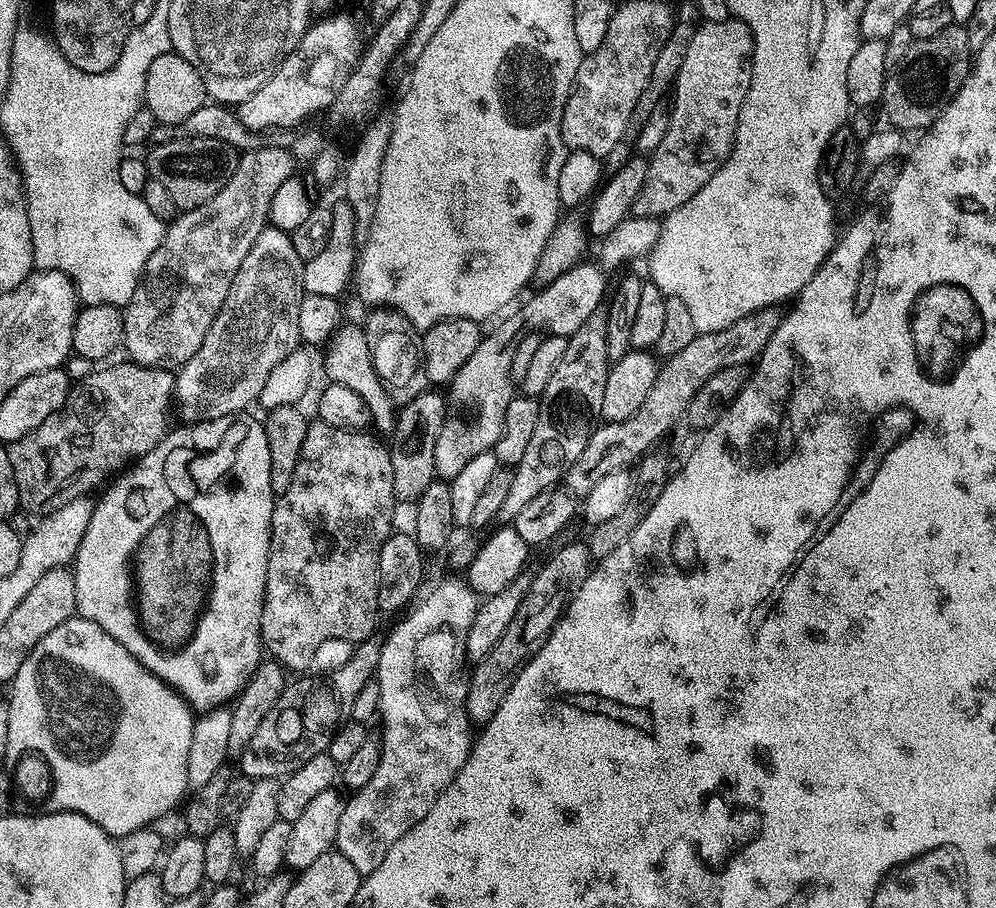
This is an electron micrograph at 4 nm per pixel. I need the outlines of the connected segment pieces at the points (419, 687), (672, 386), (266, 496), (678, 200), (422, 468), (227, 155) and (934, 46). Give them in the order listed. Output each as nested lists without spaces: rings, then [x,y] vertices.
[[[456,576],[442,577],[426,592],[399,617],[401,620],[393,626],[392,633],[380,644],[374,677],[380,699],[380,761],[374,769],[374,778],[347,797],[342,818],[338,818],[335,851],[353,864],[361,878],[378,870],[390,846],[430,814],[430,806],[434,806],[438,794],[450,786],[472,752],[474,724],[468,717],[469,681],[460,671],[468,656],[467,638],[474,622],[478,596],[467,579],[459,580]]]
[[[773,306],[750,314],[746,318],[738,318],[730,326],[722,330],[699,333],[686,350],[678,350],[678,354],[667,357],[660,365],[660,373],[650,386],[650,394],[646,394],[646,402],[642,402],[636,415],[622,422],[604,422],[593,428],[590,442],[586,442],[586,450],[578,454],[578,462],[570,466],[566,477],[567,487],[573,496],[583,498],[595,484],[610,470],[628,468],[635,465],[645,452],[655,449],[656,444],[676,424],[676,419],[683,417],[688,411],[690,398],[702,390],[702,382],[714,378],[718,370],[738,366],[748,366],[760,359],[762,350],[766,350],[766,342],[778,330],[782,319],[779,307]]]
[[[252,414],[200,420],[192,422],[196,424],[190,425],[189,428],[173,427],[159,446],[141,456],[127,471],[117,475],[103,489],[104,497],[95,501],[90,526],[86,526],[86,534],[78,546],[74,561],[78,615],[83,620],[92,620],[102,626],[102,630],[106,630],[110,638],[118,638],[118,642],[122,642],[122,646],[126,646],[126,650],[130,650],[134,658],[138,658],[160,680],[167,681],[172,688],[180,692],[197,713],[217,708],[227,701],[226,698],[231,699],[243,688],[244,683],[252,677],[252,672],[262,662],[260,615],[264,605],[266,566],[270,554],[274,493],[270,486],[270,442],[266,442],[263,423],[248,415]]]
[[[729,18],[722,22],[703,21],[697,27],[694,38],[690,38],[690,46],[686,49],[686,58],[682,58],[682,70],[678,70],[678,78],[674,85],[674,91],[671,93],[672,108],[668,112],[668,129],[662,138],[662,142],[657,146],[656,151],[651,153],[648,160],[648,169],[646,170],[646,180],[642,186],[642,190],[636,198],[634,207],[637,216],[655,216],[663,218],[669,216],[674,210],[678,210],[678,206],[682,206],[686,202],[690,202],[690,198],[694,198],[694,194],[698,194],[698,190],[702,190],[702,186],[706,186],[706,182],[710,182],[710,178],[714,178],[714,174],[726,162],[726,158],[732,149],[732,143],[736,137],[736,127],[738,126],[738,114],[742,110],[742,102],[746,102],[746,94],[750,90],[750,78],[752,77],[752,35],[745,24],[735,18]]]
[[[425,390],[422,394],[418,394],[418,398],[414,398],[399,409],[395,429],[390,436],[392,439],[392,444],[390,440],[390,451],[394,466],[394,494],[397,501],[415,502],[422,494],[422,490],[426,490],[426,486],[430,486],[430,482],[437,479],[436,467],[434,466],[434,442],[438,442],[438,434],[442,430],[442,422],[448,413],[448,406],[445,397],[439,396],[436,392],[439,391]]]
[[[177,138],[156,142],[151,145],[153,148],[146,155],[148,174],[151,179],[162,182],[170,198],[174,198],[174,206],[180,212],[189,212],[214,198],[222,186],[232,176],[236,169],[237,157],[233,149],[227,144],[211,140],[210,138]]]
[[[955,22],[946,30],[942,30],[942,34],[934,34],[934,38],[913,39],[912,45],[906,50],[906,54],[902,54],[902,62],[891,65],[884,83],[882,109],[884,108],[884,116],[888,119],[885,121],[891,127],[899,128],[905,134],[927,130],[944,113],[948,103],[958,94],[962,82],[972,70],[973,59],[974,51],[967,40],[967,30]]]

